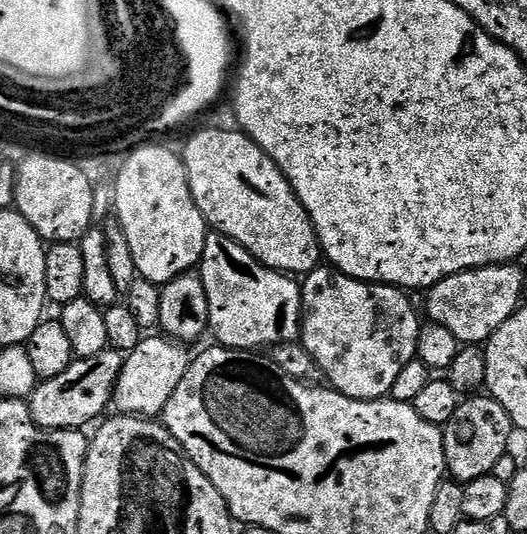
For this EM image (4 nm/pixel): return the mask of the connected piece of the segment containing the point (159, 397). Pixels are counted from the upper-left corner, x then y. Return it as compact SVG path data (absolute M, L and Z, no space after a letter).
M164 335L142 336L135 349L124 358L121 374L117 377L111 400L115 409L117 405L116 412L146 419L160 418L171 395L175 395L175 387L179 387L183 375L189 369L191 353L185 349L188 348L184 344Z

